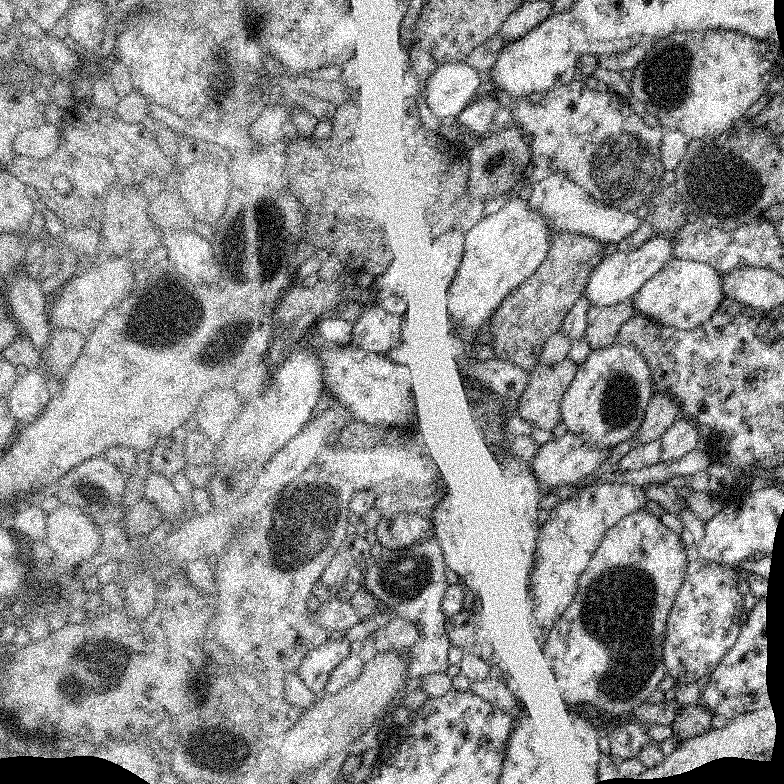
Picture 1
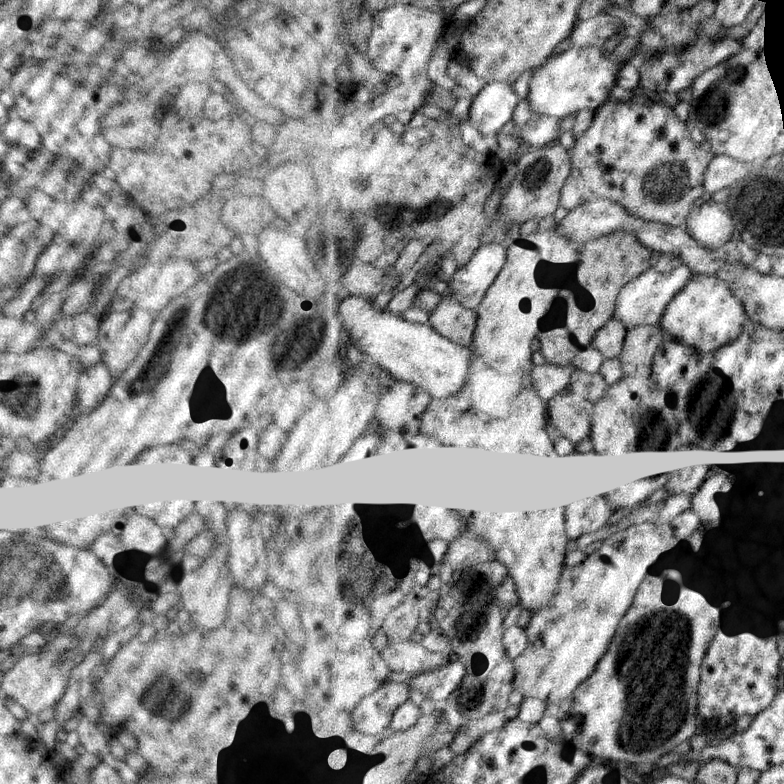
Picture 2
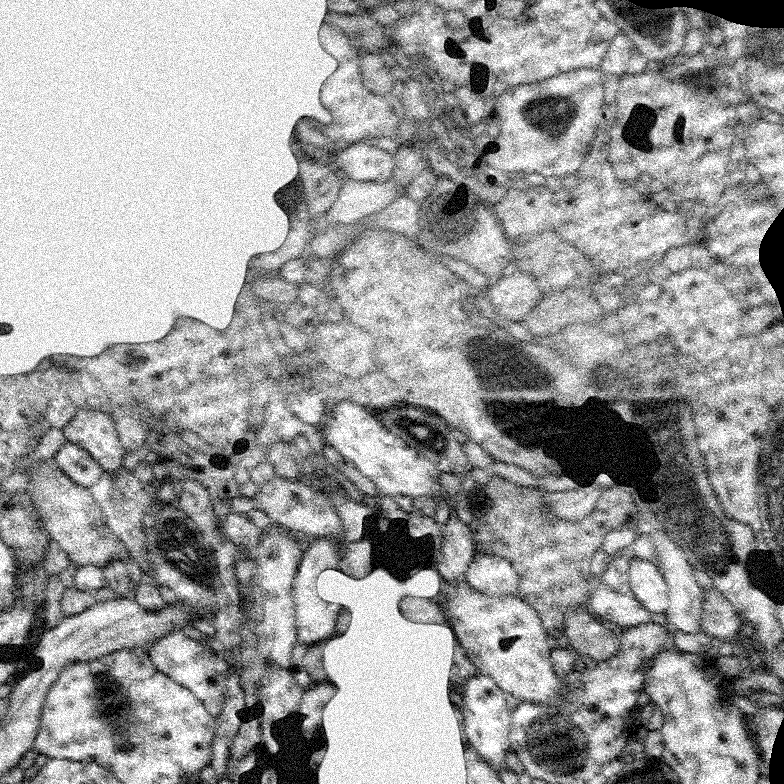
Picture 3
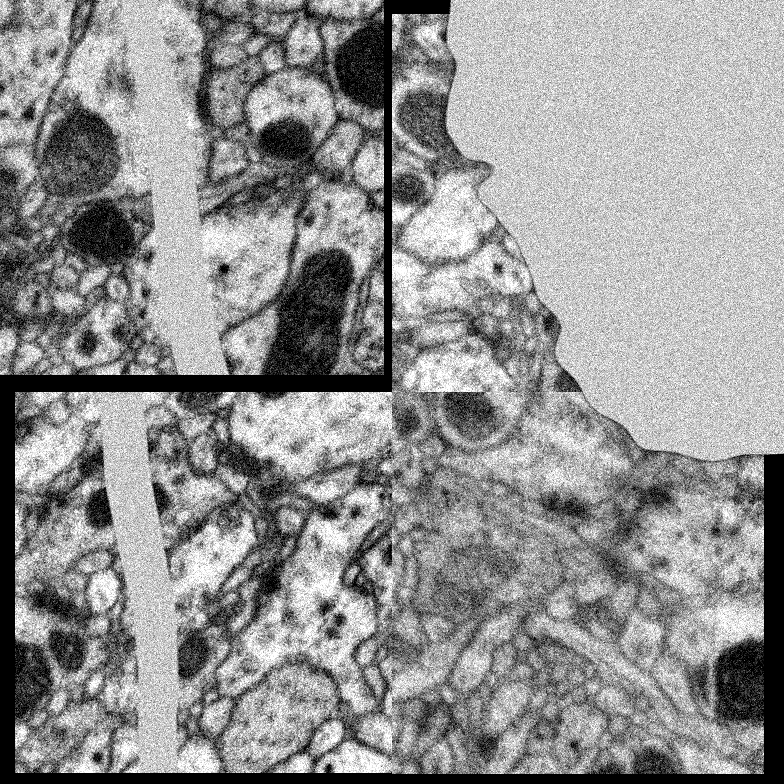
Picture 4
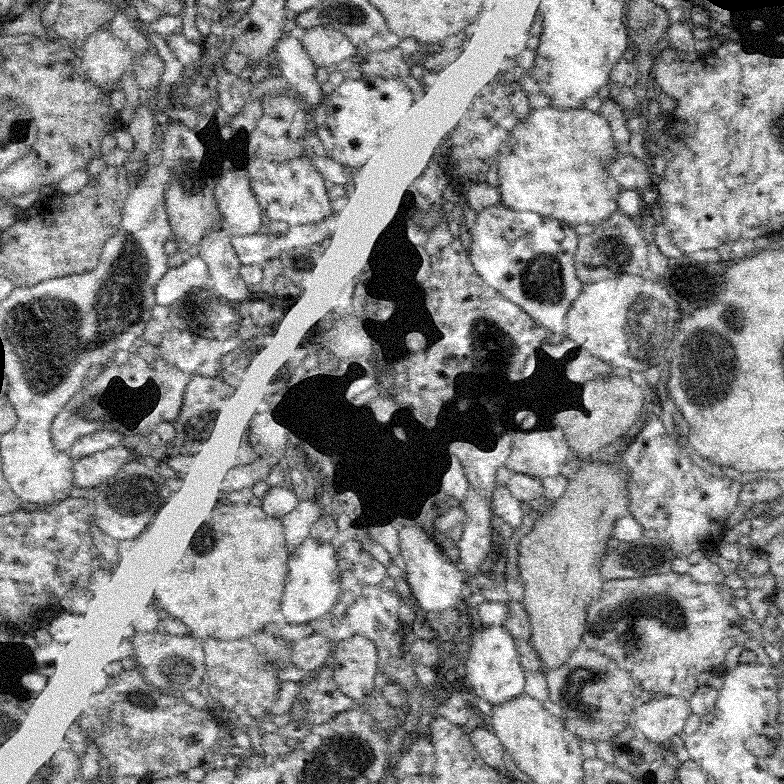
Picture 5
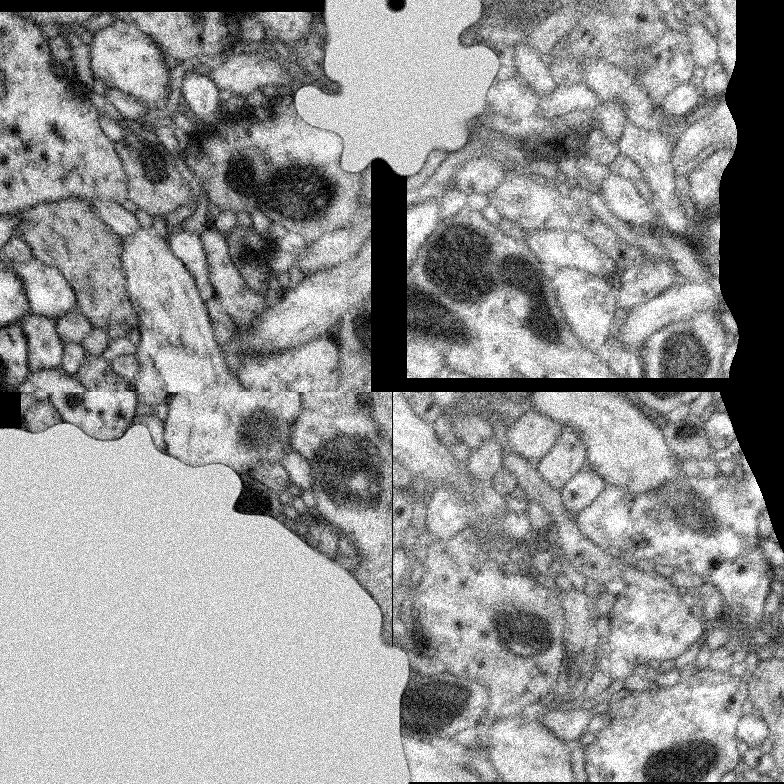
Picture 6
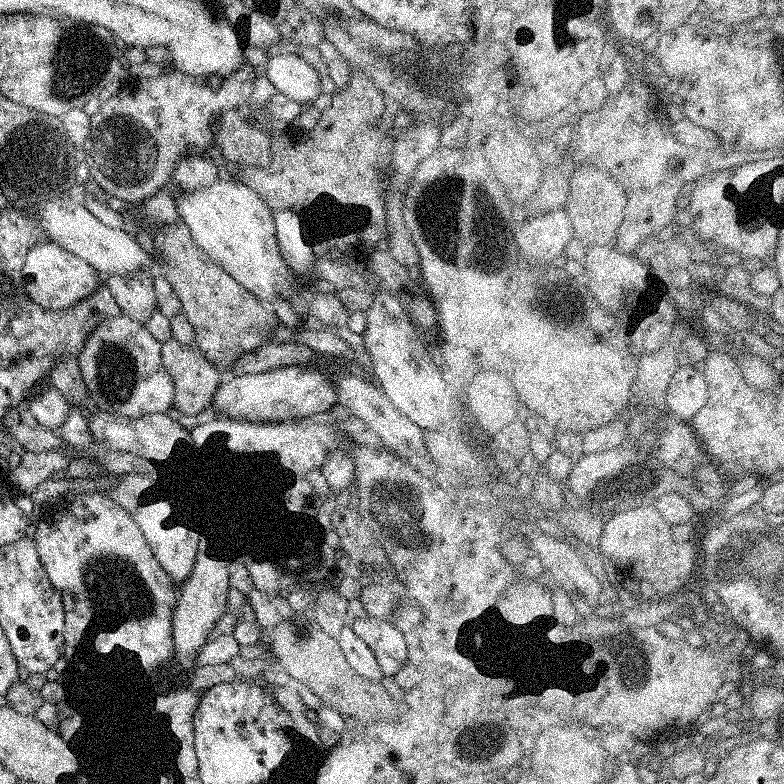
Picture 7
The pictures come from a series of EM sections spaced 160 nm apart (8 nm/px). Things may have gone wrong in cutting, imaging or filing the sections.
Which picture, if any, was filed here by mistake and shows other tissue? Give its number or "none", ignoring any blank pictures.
5

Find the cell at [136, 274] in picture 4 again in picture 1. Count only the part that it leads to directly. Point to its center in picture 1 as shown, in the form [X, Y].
[567, 544]

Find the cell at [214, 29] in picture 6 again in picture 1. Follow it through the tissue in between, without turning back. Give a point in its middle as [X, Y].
[463, 15]

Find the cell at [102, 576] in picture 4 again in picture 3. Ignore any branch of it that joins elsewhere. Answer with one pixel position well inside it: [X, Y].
[647, 586]

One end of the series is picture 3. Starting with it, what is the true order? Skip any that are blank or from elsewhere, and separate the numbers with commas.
3, 7, 1, 2, 6, 4

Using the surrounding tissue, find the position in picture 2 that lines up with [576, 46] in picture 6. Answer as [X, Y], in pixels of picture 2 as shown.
[139, 96]

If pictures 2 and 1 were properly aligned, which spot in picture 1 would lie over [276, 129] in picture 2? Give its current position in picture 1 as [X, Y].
[190, 140]

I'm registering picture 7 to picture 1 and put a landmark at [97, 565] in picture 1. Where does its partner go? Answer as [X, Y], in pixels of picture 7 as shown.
[602, 560]

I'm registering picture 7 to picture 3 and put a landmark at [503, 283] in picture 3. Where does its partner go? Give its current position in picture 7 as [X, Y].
[575, 241]

